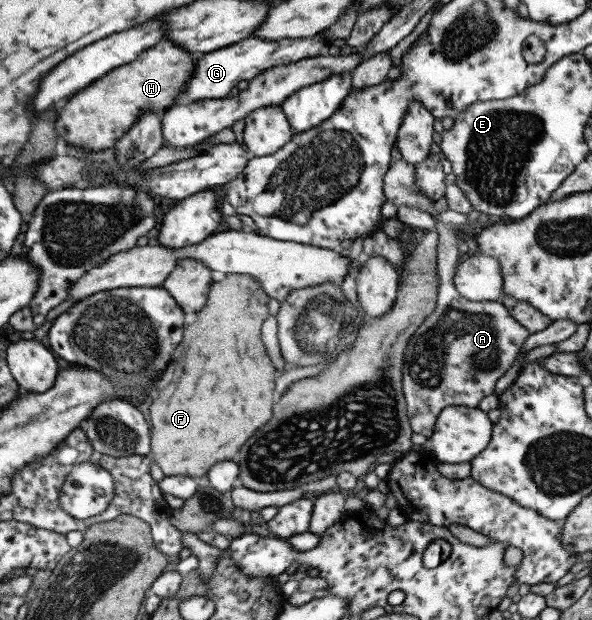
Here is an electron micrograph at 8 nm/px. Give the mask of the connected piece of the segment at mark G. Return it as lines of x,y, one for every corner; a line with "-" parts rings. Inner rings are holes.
323,32
315,36
302,39
264,40
250,38
220,48
214,52
207,52
198,56
191,81
188,81
186,91
180,95
176,104
190,104
206,99
222,99
230,96
230,92
241,80
252,80
258,73
266,69
298,62
304,58
323,54
331,46
328,37

